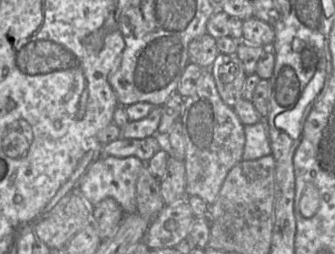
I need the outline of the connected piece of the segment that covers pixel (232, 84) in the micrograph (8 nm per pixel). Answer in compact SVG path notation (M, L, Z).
M219 53L209 68L223 102L234 108L243 99L243 86L247 75L242 62L233 55Z

